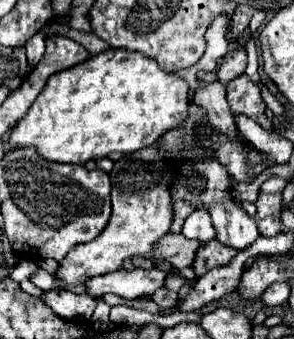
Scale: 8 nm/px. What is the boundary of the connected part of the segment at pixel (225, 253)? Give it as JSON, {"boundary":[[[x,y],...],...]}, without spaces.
{"boundary":[[[210,240],[198,250],[196,262],[194,262],[192,268],[194,268],[196,276],[204,276],[212,268],[230,264],[234,256],[236,256],[236,252],[232,248],[224,248],[218,240]]]}

